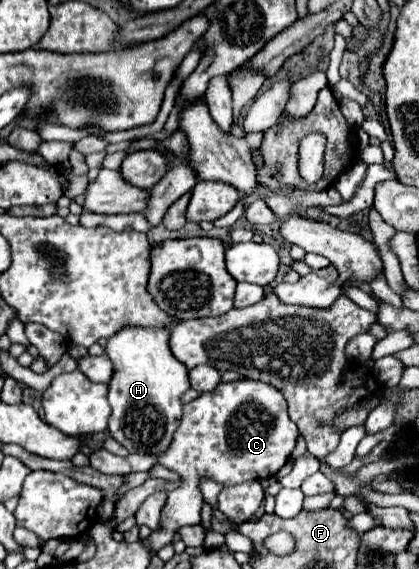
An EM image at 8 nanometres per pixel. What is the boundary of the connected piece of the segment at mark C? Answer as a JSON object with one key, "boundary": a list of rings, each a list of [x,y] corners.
{"boundary":[[[239,378],[229,384],[221,382],[215,390],[205,392],[199,398],[195,398],[193,402],[185,404],[181,426],[177,428],[173,442],[169,444],[169,450],[159,456],[159,462],[165,468],[179,474],[181,484],[177,490],[169,492],[169,496],[167,496],[167,504],[161,514],[161,530],[157,530],[149,536],[151,550],[157,552],[165,544],[171,544],[177,528],[201,524],[201,506],[205,500],[199,490],[199,482],[203,478],[215,480],[217,484],[223,484],[223,486],[235,486],[235,484],[243,484],[243,482],[251,482],[251,480],[269,478],[285,466],[285,462],[289,460],[289,456],[297,444],[297,436],[299,436],[299,430],[297,430],[297,424],[291,422],[291,418],[287,414],[285,398],[281,396],[281,392],[277,388],[267,386],[265,382],[253,382],[249,378]]]}

